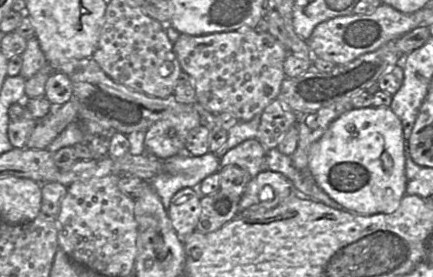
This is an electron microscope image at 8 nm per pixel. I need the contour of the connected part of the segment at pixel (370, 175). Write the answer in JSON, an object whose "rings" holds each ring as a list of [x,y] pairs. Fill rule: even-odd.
{"rings":[[[390,107],[352,108],[312,145],[309,170],[318,186],[344,209],[362,215],[391,213],[406,194],[403,126]]]}

